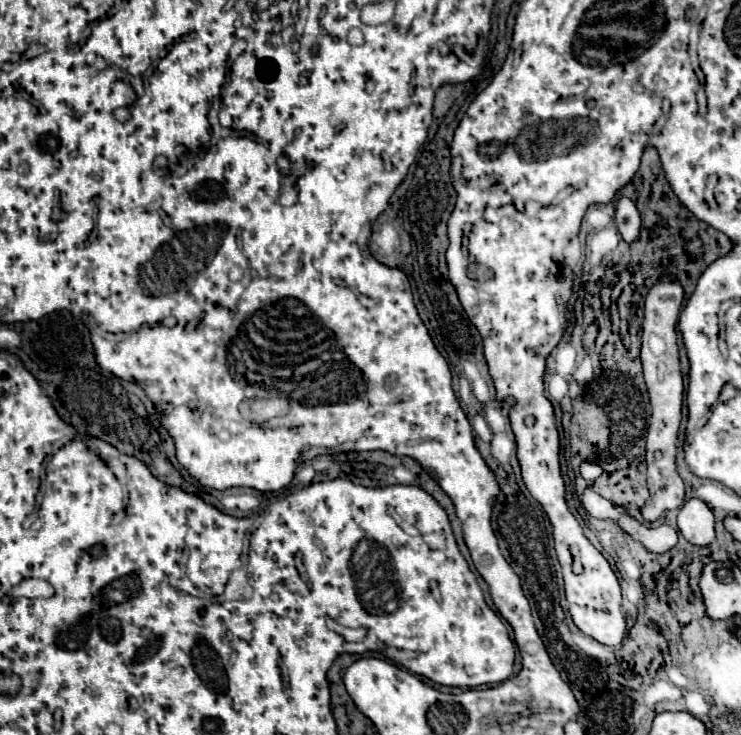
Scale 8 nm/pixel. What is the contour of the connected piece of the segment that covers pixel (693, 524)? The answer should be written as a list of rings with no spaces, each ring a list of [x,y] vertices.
[[[699,498],[687,500],[681,506],[677,526],[683,537],[693,545],[708,546],[715,540],[715,517],[709,506]]]

